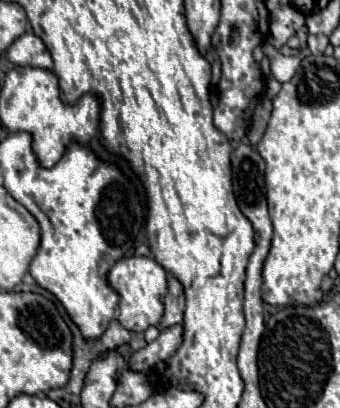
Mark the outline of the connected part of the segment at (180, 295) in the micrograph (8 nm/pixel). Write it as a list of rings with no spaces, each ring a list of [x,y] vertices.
[[[170,275],[168,277],[168,293],[164,297],[164,317],[158,327],[168,329],[172,325],[182,323],[182,311],[184,311],[184,291],[182,291],[182,285]]]

